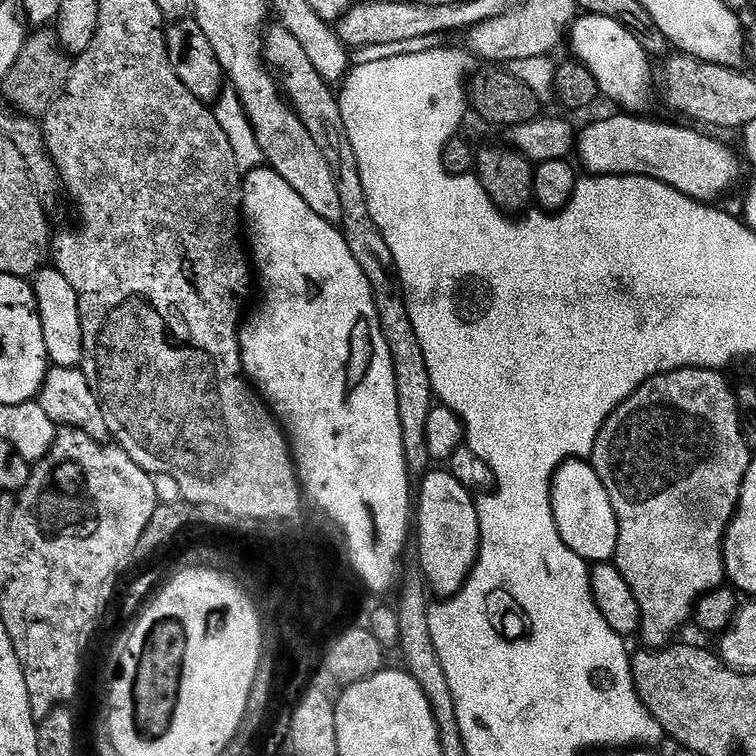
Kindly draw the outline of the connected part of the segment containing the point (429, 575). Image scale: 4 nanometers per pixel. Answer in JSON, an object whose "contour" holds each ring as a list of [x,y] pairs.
{"contour":[[[431,472],[423,477],[425,480],[421,482],[420,488],[418,484],[414,524],[420,527],[420,533],[417,536],[415,533],[414,544],[420,547],[418,563],[429,589],[435,595],[437,592],[437,597],[447,598],[460,591],[476,565],[480,553],[480,527],[473,493],[464,488],[451,472]]]}

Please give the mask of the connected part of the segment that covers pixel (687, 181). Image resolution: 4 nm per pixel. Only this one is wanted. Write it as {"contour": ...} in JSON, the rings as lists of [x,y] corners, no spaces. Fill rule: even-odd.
{"contour":[[[617,112],[618,114],[614,116],[608,116],[605,120],[598,120],[592,123],[590,126],[586,127],[584,130],[581,129],[579,136],[577,137],[577,147],[576,154],[577,157],[580,156],[586,172],[595,176],[646,176],[650,177],[652,180],[660,181],[664,185],[670,185],[671,188],[675,189],[676,192],[682,193],[684,196],[690,197],[692,200],[697,200],[700,203],[713,203],[716,202],[722,194],[726,193],[730,186],[739,178],[740,176],[740,164],[742,168],[742,162],[740,162],[737,156],[722,142],[710,137],[704,136],[702,133],[698,132],[699,129],[693,128],[690,130],[684,126],[678,126],[676,124],[668,124],[666,122],[660,122],[658,120],[650,120],[648,116],[641,116],[638,114],[631,114],[625,112]]]}

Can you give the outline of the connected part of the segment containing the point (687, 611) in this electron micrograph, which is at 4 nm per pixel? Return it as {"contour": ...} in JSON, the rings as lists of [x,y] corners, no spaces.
{"contour":[[[679,368],[673,372],[661,372],[659,376],[651,376],[641,388],[629,398],[622,402],[612,411],[608,421],[602,426],[598,438],[594,442],[594,450],[590,457],[592,469],[598,474],[602,486],[610,494],[610,502],[614,506],[614,514],[618,518],[618,546],[614,563],[617,570],[626,578],[626,586],[634,594],[634,598],[640,607],[640,630],[639,635],[649,649],[659,650],[673,639],[672,635],[683,626],[689,623],[693,615],[696,601],[712,592],[725,583],[724,575],[724,535],[728,533],[728,523],[736,515],[736,507],[740,504],[740,491],[746,478],[746,470],[754,458],[753,449],[749,448],[744,437],[744,425],[742,413],[733,385],[728,385],[723,371],[715,368]]]}

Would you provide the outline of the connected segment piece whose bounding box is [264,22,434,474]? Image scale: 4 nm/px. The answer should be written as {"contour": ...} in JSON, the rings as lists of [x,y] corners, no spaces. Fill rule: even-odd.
{"contour":[[[279,22],[273,23],[267,29],[264,37],[264,58],[269,69],[280,75],[278,83],[287,103],[291,104],[298,118],[302,118],[302,126],[306,126],[310,138],[314,138],[318,150],[322,150],[322,158],[326,158],[331,172],[334,173],[338,199],[342,201],[342,222],[338,227],[346,238],[346,246],[350,246],[350,254],[354,254],[354,262],[362,266],[366,282],[370,282],[378,322],[382,326],[382,334],[386,338],[386,346],[390,346],[390,358],[394,362],[404,457],[408,460],[409,473],[423,473],[429,467],[427,464],[430,464],[426,446],[426,418],[430,418],[430,410],[434,406],[430,370],[426,370],[426,358],[422,358],[422,346],[418,342],[418,334],[414,334],[414,322],[410,322],[410,310],[398,283],[394,254],[390,246],[386,246],[386,238],[382,238],[370,214],[370,206],[366,202],[366,186],[362,186],[358,158],[354,158],[350,134],[346,134],[346,126],[342,122],[337,93],[318,74],[318,70],[314,70],[314,65],[311,64],[306,50],[302,50],[298,38],[294,38],[294,34],[290,34],[290,30],[286,30]]]}

